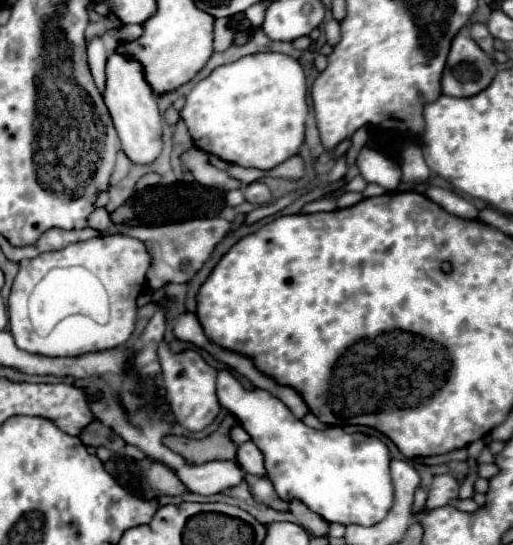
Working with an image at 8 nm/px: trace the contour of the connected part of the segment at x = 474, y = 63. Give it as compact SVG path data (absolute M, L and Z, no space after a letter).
M456 34L450 44L446 68L442 72L442 94L464 98L482 92L496 76L496 66L488 54L466 34Z

